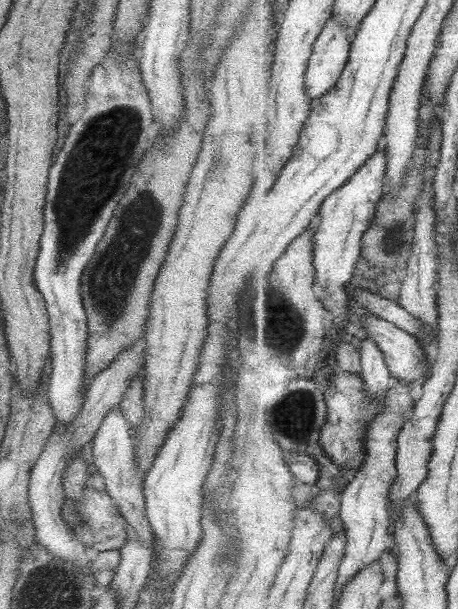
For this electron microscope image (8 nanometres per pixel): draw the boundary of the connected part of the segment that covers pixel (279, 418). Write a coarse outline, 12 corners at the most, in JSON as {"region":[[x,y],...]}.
{"region":[[309,376],[265,418],[297,480],[317,484],[328,412]]}

